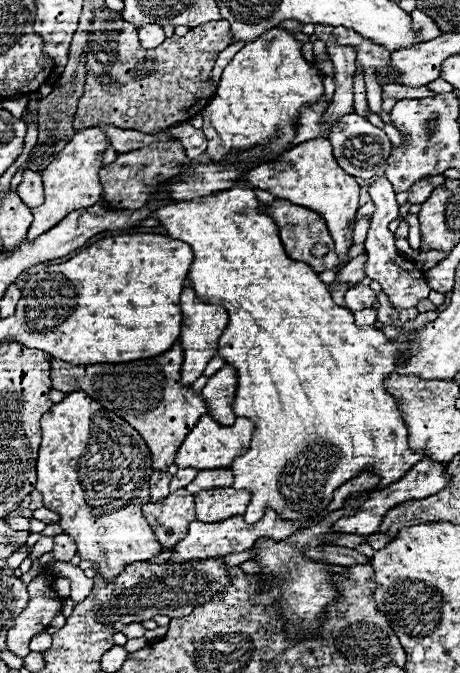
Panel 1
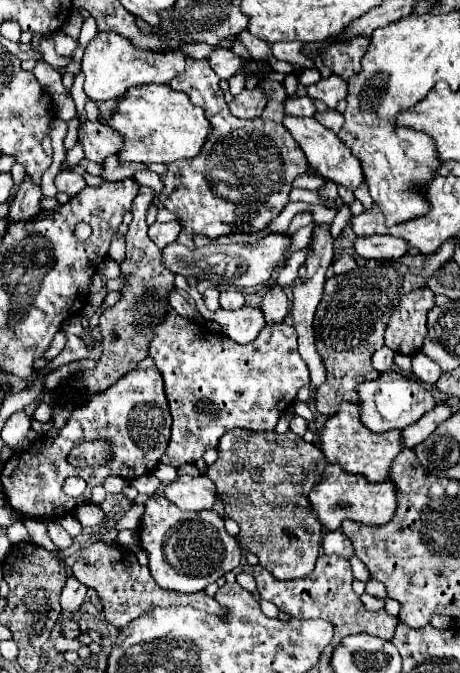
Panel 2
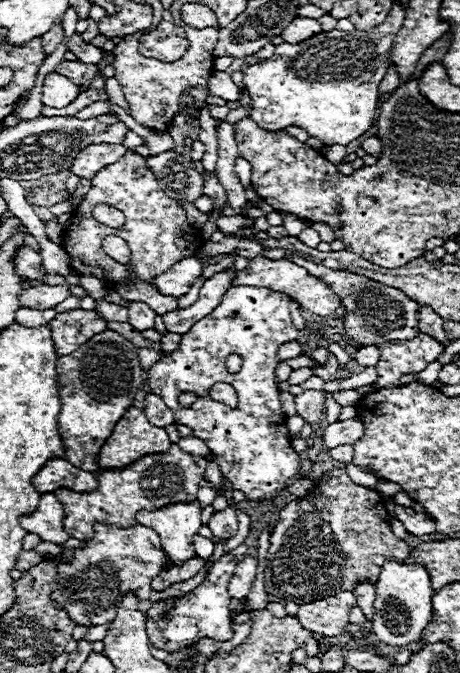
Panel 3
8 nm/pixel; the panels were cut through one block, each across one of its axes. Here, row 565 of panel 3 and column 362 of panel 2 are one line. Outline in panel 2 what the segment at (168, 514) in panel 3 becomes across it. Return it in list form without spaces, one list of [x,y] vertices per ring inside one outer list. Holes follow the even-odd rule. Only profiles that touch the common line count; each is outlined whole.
[[[286,116],[284,118],[284,126],[290,130],[290,134],[294,136],[294,140],[302,148],[302,152],[306,154],[306,160],[326,180],[332,180],[332,182],[336,182],[340,186],[346,186],[352,192],[364,182],[364,174],[362,174],[362,168],[360,168],[360,160],[356,156],[352,156],[352,152],[344,146],[344,142],[340,142],[340,138],[336,138],[336,134],[330,128],[322,126],[314,118],[298,118],[298,116]]]

